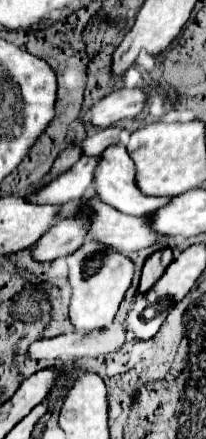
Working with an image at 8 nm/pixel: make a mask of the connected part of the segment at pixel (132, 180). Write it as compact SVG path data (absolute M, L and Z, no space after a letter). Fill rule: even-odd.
M122 143L110 147L108 151L104 151L104 157L96 169L96 197L112 207L116 207L118 211L126 213L126 215L134 215L134 217L150 217L154 215L154 211L158 211L160 207L164 207L170 199L168 197L150 197L150 195L142 195L142 191L136 185L136 169L134 169L134 161L128 157L126 147Z

